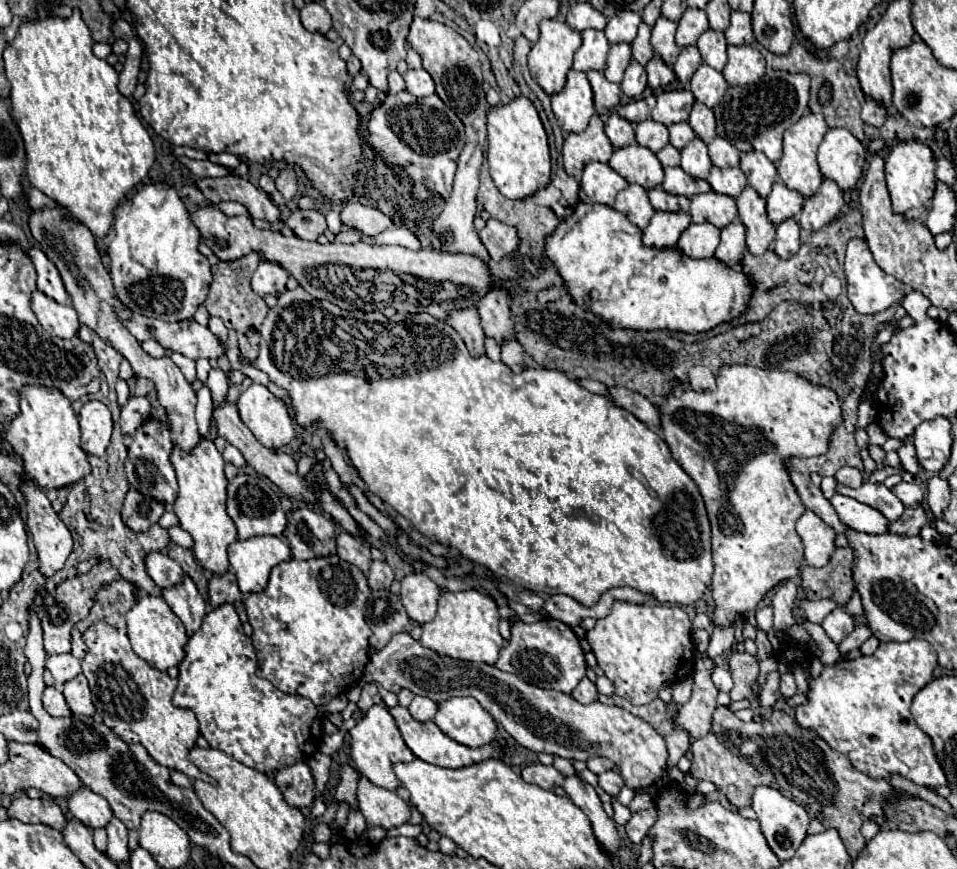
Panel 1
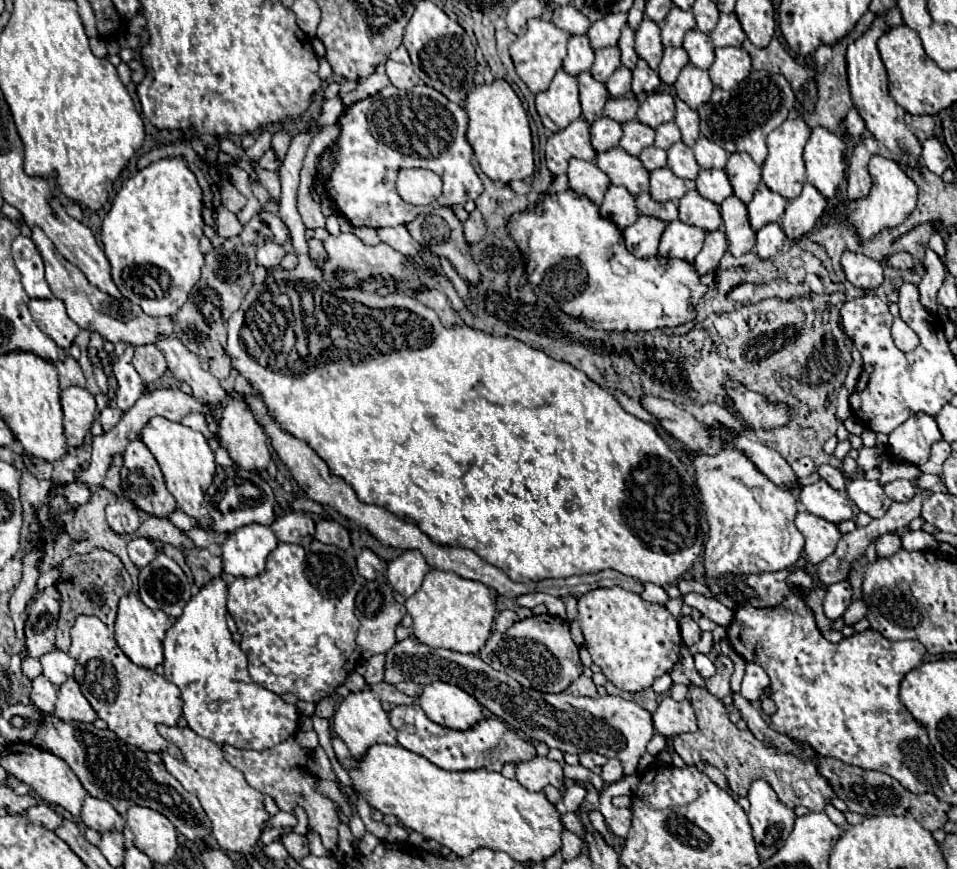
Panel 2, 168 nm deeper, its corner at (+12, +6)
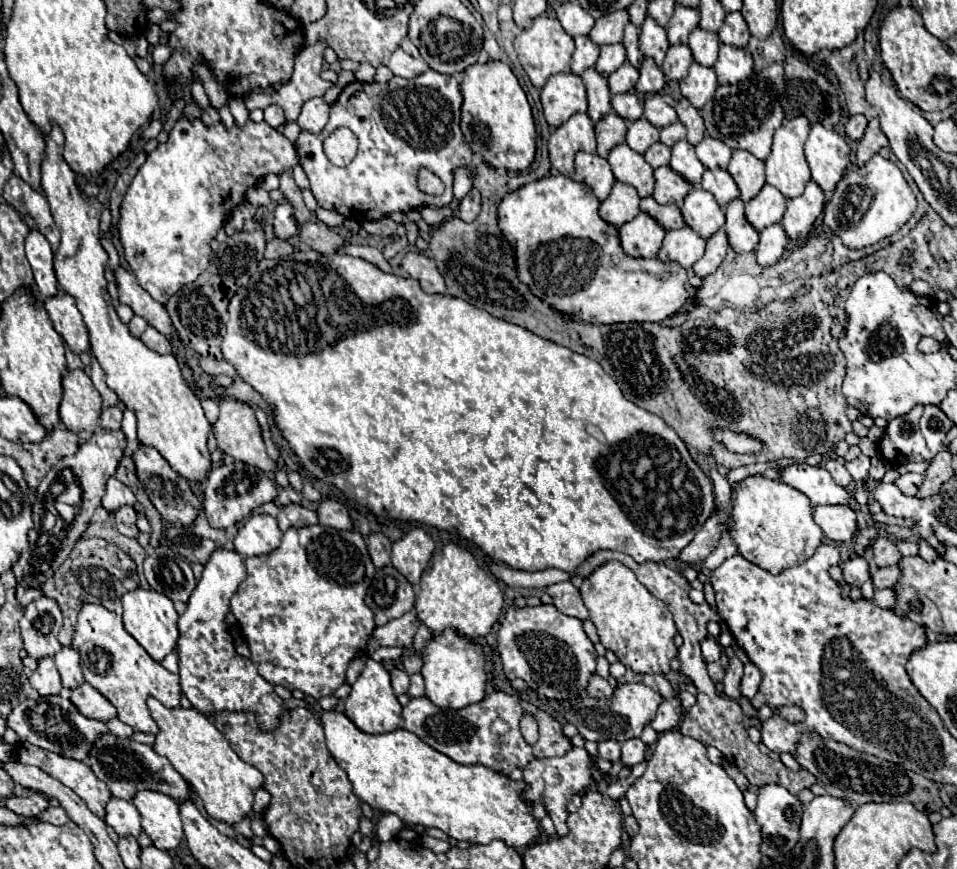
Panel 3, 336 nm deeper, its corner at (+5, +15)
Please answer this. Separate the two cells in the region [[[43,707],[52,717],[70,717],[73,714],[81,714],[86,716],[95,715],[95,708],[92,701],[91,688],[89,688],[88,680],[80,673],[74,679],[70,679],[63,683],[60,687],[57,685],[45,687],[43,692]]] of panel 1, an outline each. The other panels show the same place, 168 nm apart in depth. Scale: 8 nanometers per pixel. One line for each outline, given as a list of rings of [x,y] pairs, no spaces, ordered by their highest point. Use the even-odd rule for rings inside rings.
[[[80,673],[74,679],[66,681],[60,688],[72,714],[95,715],[91,688],[89,688],[88,680],[83,673]]]
[[[57,685],[45,687],[43,692],[43,707],[52,717],[73,716],[70,707],[66,704],[66,698],[61,688]]]

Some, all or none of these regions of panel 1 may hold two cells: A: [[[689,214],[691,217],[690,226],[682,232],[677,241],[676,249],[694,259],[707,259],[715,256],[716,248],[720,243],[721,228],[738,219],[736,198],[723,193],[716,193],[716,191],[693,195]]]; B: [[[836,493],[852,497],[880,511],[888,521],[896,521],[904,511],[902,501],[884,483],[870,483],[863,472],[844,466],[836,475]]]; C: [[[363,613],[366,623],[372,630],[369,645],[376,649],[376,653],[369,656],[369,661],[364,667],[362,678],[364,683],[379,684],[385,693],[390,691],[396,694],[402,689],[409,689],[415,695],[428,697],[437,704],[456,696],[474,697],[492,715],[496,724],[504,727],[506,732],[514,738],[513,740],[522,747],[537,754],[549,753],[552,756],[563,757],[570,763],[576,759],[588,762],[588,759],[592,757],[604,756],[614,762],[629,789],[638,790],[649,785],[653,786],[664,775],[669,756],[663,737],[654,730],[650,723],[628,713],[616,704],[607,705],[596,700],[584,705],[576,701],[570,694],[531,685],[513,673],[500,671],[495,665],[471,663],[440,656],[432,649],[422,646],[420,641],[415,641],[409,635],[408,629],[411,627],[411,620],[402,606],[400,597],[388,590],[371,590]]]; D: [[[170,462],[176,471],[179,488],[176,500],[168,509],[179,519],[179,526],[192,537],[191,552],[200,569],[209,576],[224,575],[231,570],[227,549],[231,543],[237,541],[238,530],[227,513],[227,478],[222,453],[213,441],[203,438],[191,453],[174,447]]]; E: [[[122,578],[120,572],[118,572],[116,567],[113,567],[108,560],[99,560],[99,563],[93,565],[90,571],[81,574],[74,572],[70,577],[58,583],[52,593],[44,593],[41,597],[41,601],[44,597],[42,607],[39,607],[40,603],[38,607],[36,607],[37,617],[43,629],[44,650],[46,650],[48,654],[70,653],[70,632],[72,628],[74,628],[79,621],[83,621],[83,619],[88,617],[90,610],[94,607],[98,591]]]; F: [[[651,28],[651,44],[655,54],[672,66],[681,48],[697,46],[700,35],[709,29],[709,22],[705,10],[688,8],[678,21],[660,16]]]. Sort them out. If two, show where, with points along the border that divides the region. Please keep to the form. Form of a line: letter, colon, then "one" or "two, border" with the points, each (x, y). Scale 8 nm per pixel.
A: two, border (691, 222), (708, 220), (720, 228)
B: two, border (866, 479), (860, 486), (856, 487), (850, 487), (840, 482), (837, 483)
C: two, border (407, 631), (397, 632), (385, 645), (376, 650)
D: one
E: one
F: two, border (677, 21), (674, 42), (680, 48)

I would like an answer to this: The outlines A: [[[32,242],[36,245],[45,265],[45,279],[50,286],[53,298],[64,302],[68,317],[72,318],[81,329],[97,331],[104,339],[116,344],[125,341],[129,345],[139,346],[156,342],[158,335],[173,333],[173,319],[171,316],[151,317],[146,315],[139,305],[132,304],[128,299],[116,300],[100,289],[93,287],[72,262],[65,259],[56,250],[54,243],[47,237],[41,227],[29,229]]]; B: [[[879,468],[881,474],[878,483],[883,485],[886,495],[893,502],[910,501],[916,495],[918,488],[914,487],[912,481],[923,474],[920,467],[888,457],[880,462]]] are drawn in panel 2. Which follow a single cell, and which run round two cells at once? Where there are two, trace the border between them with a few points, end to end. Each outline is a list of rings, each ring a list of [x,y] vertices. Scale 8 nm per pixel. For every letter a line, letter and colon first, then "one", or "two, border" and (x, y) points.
A: one
B: two, border (911, 482), (898, 478), (883, 486)

